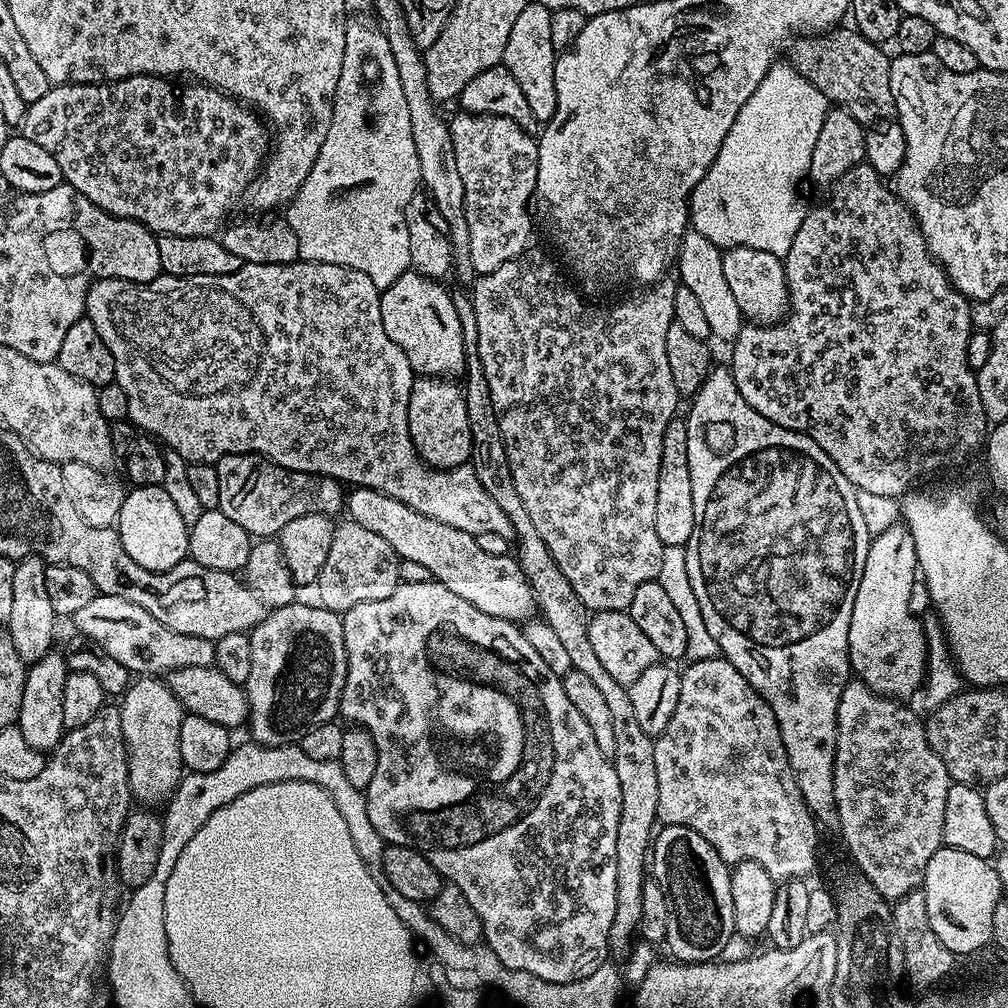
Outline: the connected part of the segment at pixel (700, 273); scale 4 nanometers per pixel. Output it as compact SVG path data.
M689 230L680 238L674 268L675 264L680 271L679 283L694 293L696 300L702 306L706 322L710 325L712 336L725 342L735 340L742 327L742 317L738 301L734 299L730 285L726 282L726 274L722 274L722 252L718 245L710 242L710 238L706 238L700 232Z

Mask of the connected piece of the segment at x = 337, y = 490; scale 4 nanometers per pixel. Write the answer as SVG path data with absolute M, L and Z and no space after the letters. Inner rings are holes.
M239 452L224 456L216 461L218 474L218 511L226 514L246 530L253 538L275 537L286 526L286 522L294 522L294 518L302 518L302 514L322 514L335 517L336 511L343 509L346 504L346 488L341 481L329 476L315 476L309 472L295 472L283 468L263 456L253 456L250 452Z

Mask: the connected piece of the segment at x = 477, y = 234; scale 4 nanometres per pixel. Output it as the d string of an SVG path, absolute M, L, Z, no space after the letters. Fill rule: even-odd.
M463 110L457 111L457 113L457 116L450 120L450 127L452 129L452 141L454 142L454 158L458 161L458 174L462 174L462 187L466 189L464 209L466 210L466 226L470 226L470 262L474 262L474 270L479 275L485 276L494 270L498 270L498 266L502 266L502 262L510 262L515 256L523 256L529 247L528 235L532 232L532 224L534 228L534 216L530 211L530 205L532 203L532 192L536 188L536 179L538 178L538 150L540 146L533 137L532 140L528 137L531 135L525 129L519 128L514 122L510 122L510 118L475 116L474 113Z

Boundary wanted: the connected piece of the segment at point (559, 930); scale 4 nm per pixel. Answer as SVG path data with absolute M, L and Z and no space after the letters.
M437 580L400 583L394 590L394 594L390 594L390 598L378 598L378 602L358 602L350 606L348 612L343 613L342 619L344 621L344 645L346 646L346 682L342 686L339 715L345 716L349 720L347 722L349 725L368 732L370 738L374 738L374 746L378 750L378 770L374 770L374 778L370 778L370 786L366 790L368 798L366 814L370 814L370 823L374 825L374 830L378 830L385 845L397 844L418 850L418 854L426 857L430 866L434 866L434 870L438 870L447 883L458 886L458 890L466 894L466 902L474 906L474 914L478 914L484 927L483 943L494 954L498 954L498 962L502 962L509 970L522 970L546 982L574 982L578 978L586 978L594 974L594 970L598 970L598 966L602 966L609 959L608 939L610 938L610 924L614 920L615 890L618 888L615 881L617 877L615 854L617 853L619 816L622 814L622 795L611 759L604 756L602 750L598 750L598 742L594 742L594 734L590 734L590 726L586 726L586 718L582 718L582 714L574 710L570 698L566 698L563 679L556 676L554 670L550 670L550 666L542 662L542 658L538 658L538 653L530 647L530 642L526 642L523 631L513 621L482 614L478 606L470 606L466 598L458 598L454 590L446 590L446 586L442 586Z

